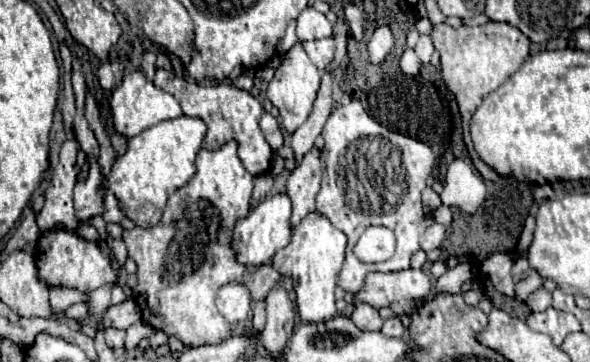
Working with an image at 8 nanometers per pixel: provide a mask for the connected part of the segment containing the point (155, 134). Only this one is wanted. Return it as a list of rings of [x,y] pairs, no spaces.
[[[178,117],[170,121],[160,121],[158,125],[132,137],[128,149],[122,157],[114,161],[112,173],[108,177],[112,193],[120,201],[120,209],[138,225],[154,227],[164,211],[168,197],[184,187],[196,173],[196,153],[206,135],[206,123],[198,117]]]

